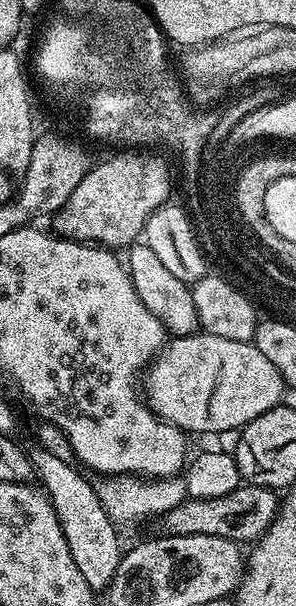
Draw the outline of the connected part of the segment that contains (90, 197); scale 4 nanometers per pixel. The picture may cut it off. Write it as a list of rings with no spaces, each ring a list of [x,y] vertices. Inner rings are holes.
[[[137,150],[116,154],[102,164],[94,163],[83,182],[75,186],[71,198],[52,217],[51,228],[56,235],[125,250],[144,233],[147,218],[170,199],[173,184],[169,181],[169,168],[159,157],[140,156]]]

